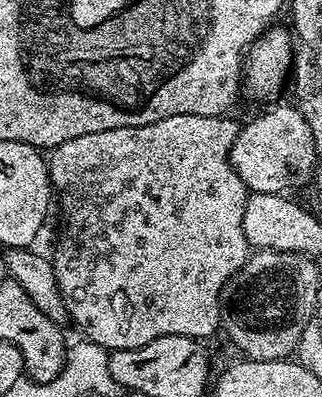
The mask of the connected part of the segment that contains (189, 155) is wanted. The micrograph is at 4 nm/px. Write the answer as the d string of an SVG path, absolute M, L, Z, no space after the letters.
M172 115L156 123L140 127L116 127L68 139L68 143L55 145L48 153L50 183L56 194L56 205L62 208L62 222L58 225L58 238L54 241L52 260L56 283L66 304L69 320L82 328L81 336L102 345L107 351L144 347L161 337L180 335L203 339L219 332L222 319L222 288L241 270L248 256L244 239L244 203L248 196L246 185L230 165L230 148L238 137L239 122L229 121L229 116Z

